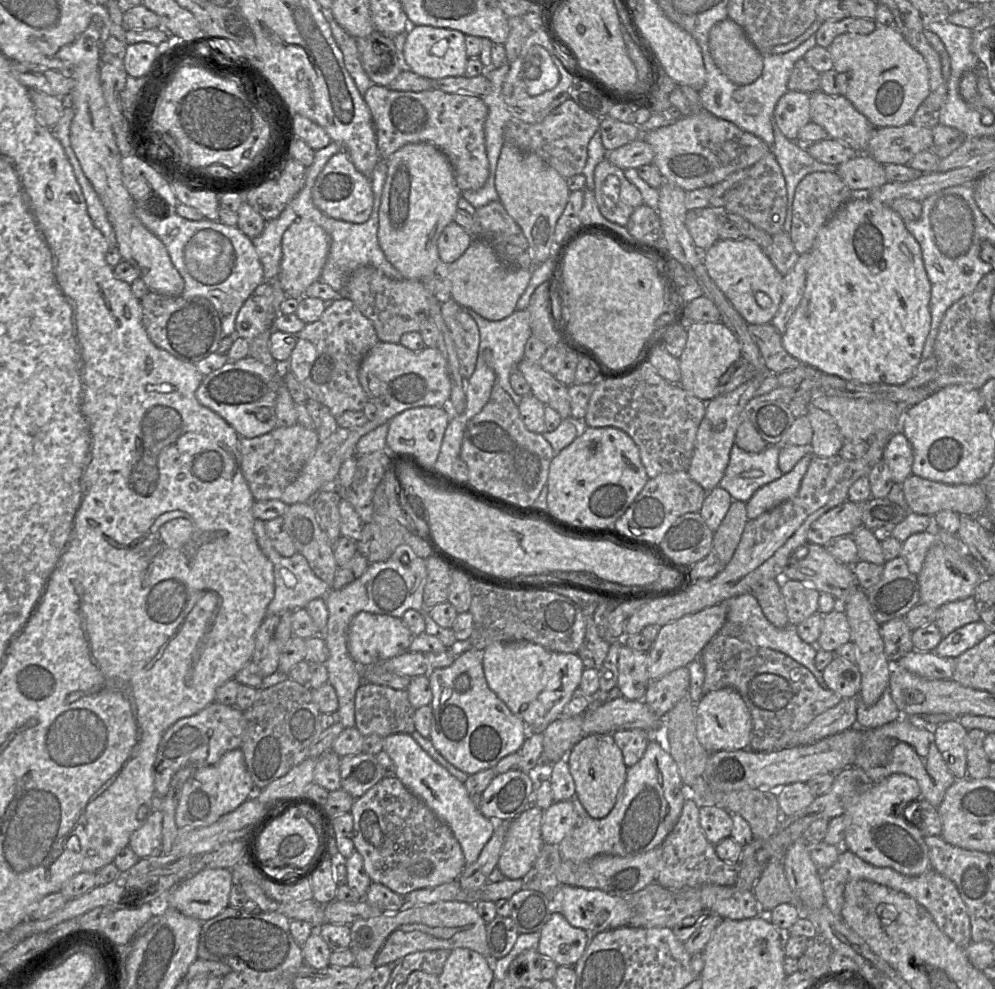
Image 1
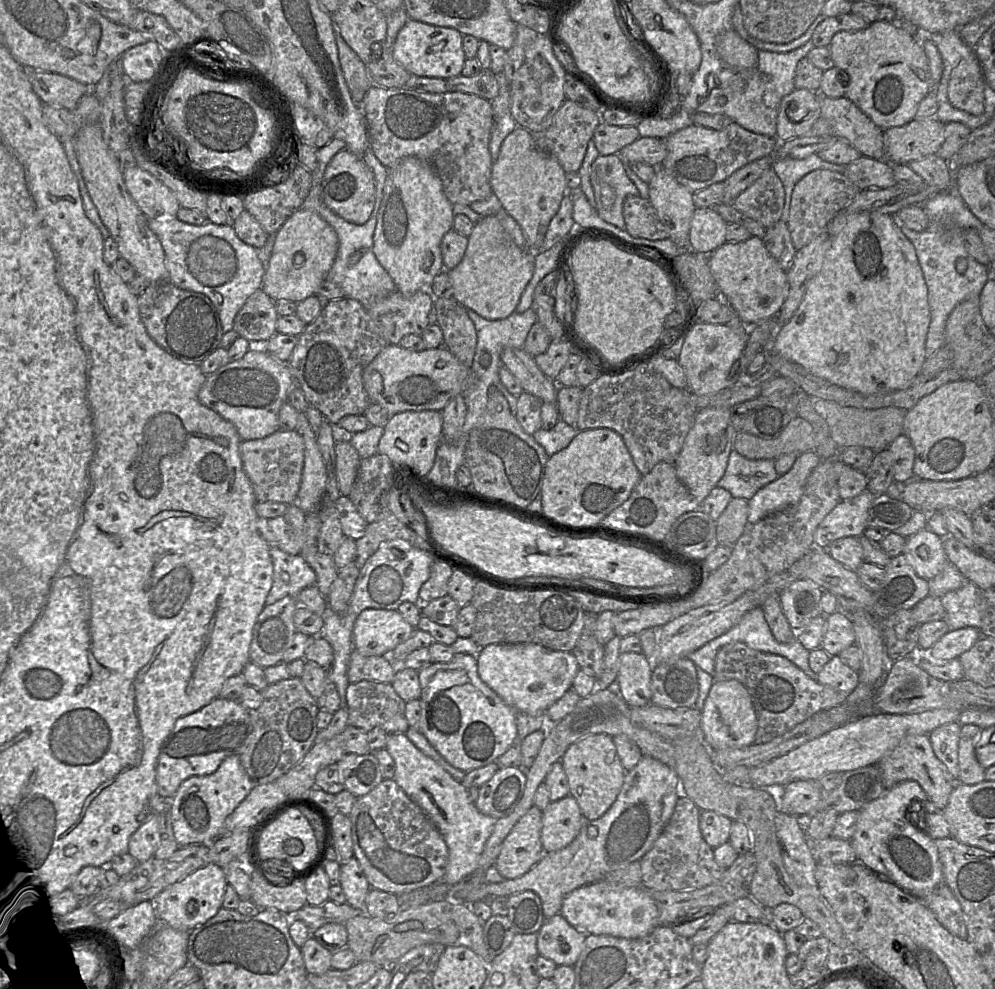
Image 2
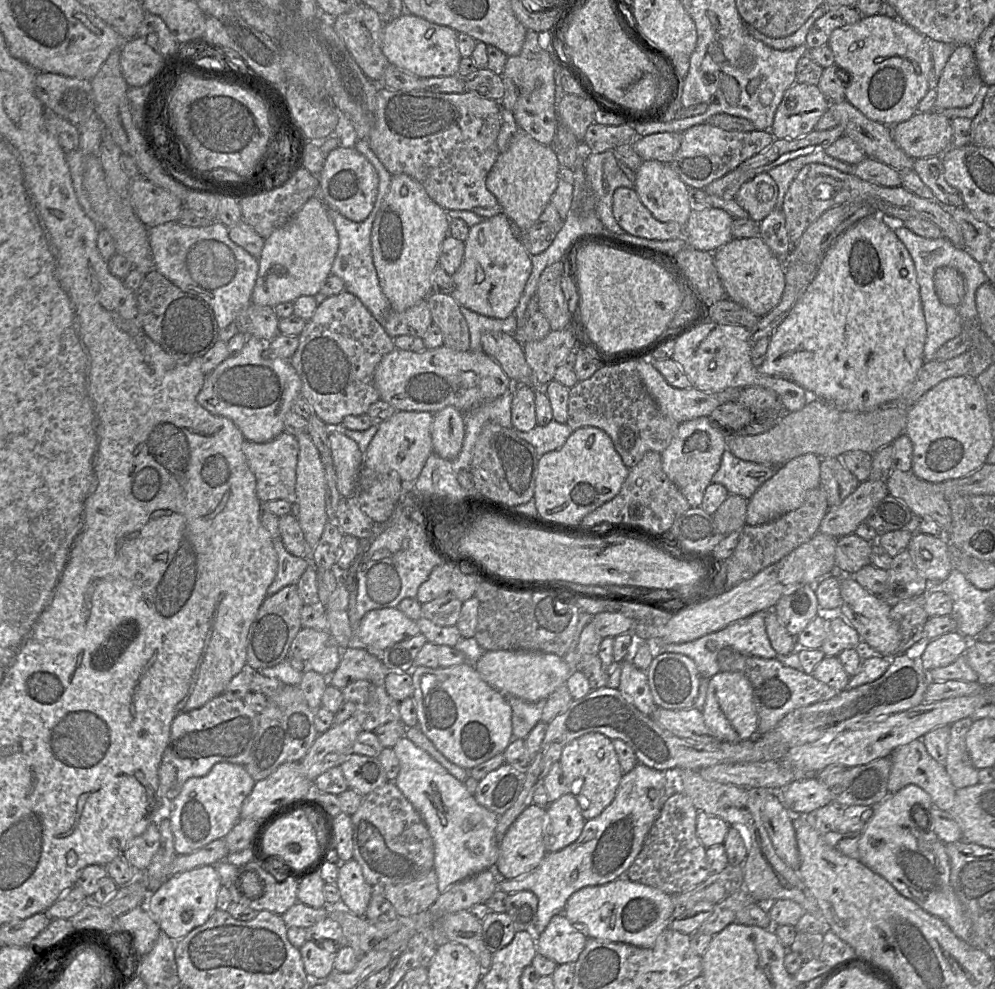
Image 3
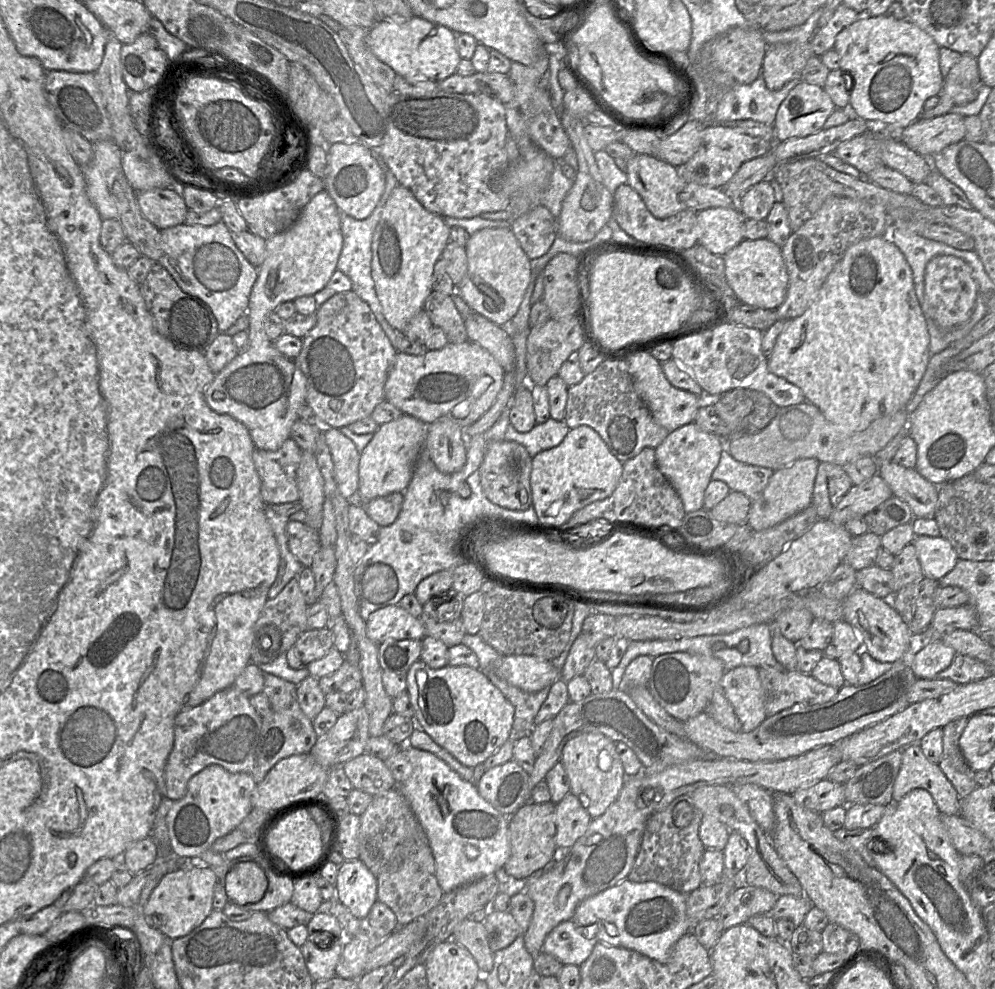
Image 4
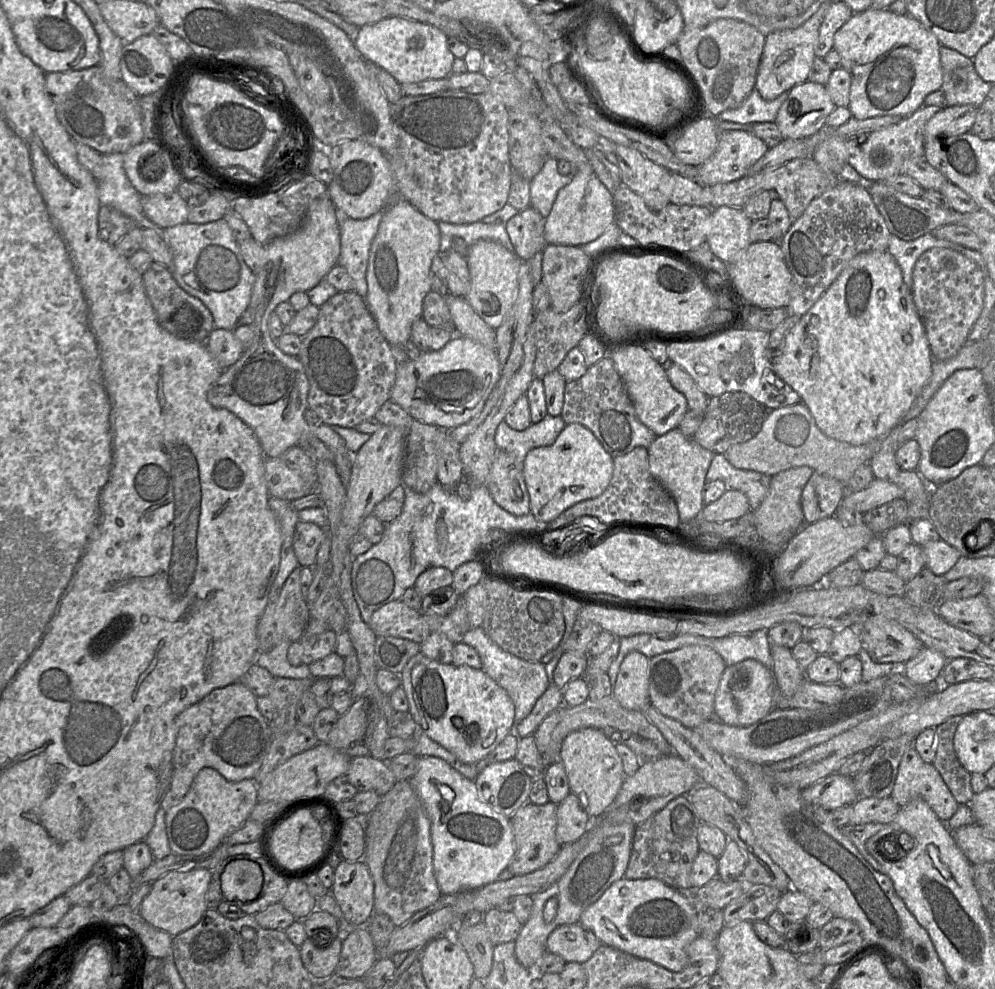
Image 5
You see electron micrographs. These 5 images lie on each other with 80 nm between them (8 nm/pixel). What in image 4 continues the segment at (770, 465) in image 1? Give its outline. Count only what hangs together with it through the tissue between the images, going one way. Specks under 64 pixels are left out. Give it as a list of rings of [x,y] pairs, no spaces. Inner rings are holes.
[[[724,449],[711,479],[725,482],[731,491],[741,492],[754,501],[762,494],[774,472],[770,468],[741,463]]]

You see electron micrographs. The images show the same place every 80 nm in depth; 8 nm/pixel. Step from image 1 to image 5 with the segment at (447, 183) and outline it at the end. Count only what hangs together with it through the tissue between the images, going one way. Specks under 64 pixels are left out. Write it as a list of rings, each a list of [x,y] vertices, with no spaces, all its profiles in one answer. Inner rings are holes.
[[[399,198],[384,214],[370,248],[365,301],[380,332],[390,345],[403,345],[411,340],[411,327],[415,321],[422,318],[424,298],[432,290],[432,260],[442,252],[444,244],[438,223],[423,215],[407,200]]]

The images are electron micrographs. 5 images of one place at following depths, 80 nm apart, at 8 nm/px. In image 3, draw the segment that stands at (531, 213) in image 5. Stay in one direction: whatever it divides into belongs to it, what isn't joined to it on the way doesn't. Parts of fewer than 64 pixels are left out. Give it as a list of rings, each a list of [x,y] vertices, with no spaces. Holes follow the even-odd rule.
[[[549,203],[529,229],[519,230],[518,238],[531,256],[537,255],[552,244],[563,224],[555,206]]]

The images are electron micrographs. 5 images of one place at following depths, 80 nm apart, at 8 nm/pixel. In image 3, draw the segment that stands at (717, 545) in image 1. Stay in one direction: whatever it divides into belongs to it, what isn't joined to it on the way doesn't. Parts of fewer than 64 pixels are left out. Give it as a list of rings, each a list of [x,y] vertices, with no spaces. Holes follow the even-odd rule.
[[[730,494],[713,514],[717,529],[725,536],[746,525],[748,499]]]

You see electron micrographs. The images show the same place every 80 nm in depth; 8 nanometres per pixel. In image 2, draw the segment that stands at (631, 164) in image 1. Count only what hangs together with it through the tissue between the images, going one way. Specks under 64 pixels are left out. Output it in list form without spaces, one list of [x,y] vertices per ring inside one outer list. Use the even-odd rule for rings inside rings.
[[[639,137],[631,144],[623,147],[618,155],[623,164],[641,162],[653,167],[660,167],[667,153],[665,139]]]

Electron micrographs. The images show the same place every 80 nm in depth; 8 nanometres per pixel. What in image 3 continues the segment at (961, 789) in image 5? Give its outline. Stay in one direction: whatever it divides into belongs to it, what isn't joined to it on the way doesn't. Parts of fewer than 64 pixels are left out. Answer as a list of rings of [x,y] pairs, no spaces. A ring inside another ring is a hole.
[[[966,717],[950,726],[944,767],[956,789],[973,786],[979,782],[978,769],[973,765],[966,748],[966,734],[972,723],[973,719]]]

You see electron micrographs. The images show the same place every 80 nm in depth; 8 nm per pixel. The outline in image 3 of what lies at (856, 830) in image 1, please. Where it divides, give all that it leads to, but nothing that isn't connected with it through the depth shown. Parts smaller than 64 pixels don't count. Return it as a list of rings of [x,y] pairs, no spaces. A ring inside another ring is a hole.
[[[915,784],[889,794],[882,802],[872,806],[873,816],[861,831],[858,843],[859,861],[890,882],[900,894],[914,901],[929,914],[940,918],[958,938],[971,944],[971,921],[950,883],[950,862],[945,843],[929,827],[925,829],[927,822],[923,820],[921,811],[914,811],[914,818],[912,812],[918,806],[928,811],[933,806],[933,801],[925,790]]]

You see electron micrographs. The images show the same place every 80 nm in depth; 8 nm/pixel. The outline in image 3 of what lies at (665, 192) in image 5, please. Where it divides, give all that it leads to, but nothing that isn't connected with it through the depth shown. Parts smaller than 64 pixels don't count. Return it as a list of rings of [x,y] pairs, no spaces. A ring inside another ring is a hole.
[[[643,160],[635,172],[634,189],[641,202],[660,222],[677,222],[685,226],[692,211],[690,189],[681,180],[669,163],[658,160]]]

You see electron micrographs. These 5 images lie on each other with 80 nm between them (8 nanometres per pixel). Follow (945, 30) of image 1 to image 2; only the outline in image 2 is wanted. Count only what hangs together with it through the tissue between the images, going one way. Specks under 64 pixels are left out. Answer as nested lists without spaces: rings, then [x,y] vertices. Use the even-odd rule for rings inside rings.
[[[958,30],[943,33],[929,33],[927,39],[937,47],[943,64],[941,77],[950,77],[950,73],[961,59],[974,50],[968,47],[959,37]]]

